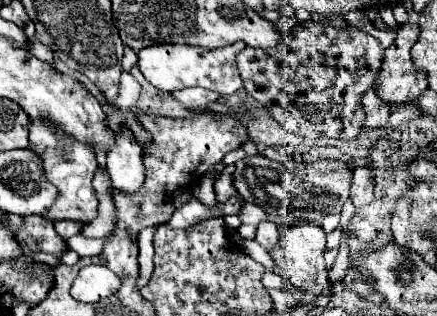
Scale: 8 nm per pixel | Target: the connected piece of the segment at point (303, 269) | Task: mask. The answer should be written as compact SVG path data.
M300 221L292 227L288 227L282 235L276 247L268 249L268 253L274 257L274 271L284 277L288 283L292 283L294 287L304 287L306 291L310 291L312 280L327 280L329 275L326 273L326 265L324 265L324 257L322 257L322 249L326 245L326 235L322 231L322 227L318 223L312 221Z

